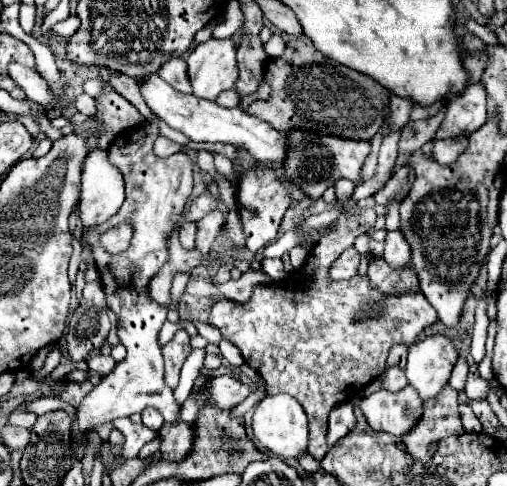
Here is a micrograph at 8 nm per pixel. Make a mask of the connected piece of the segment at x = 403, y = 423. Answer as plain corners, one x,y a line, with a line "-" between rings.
407,385
405,389
401,389
397,393
391,393
391,391
385,391
385,389
375,391
369,397
365,397
359,407
361,407
361,411
363,411
367,423
373,431
385,431
385,433
391,433
395,437
403,437
421,419
423,401
421,401
419,393
411,385

